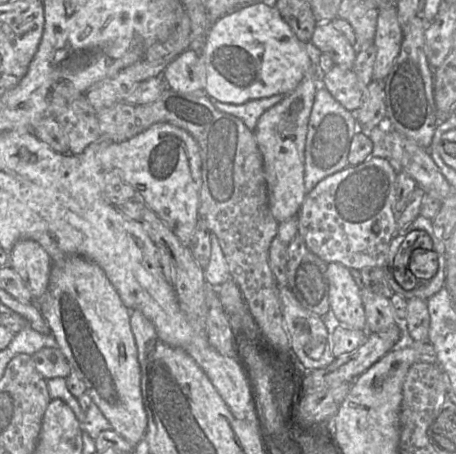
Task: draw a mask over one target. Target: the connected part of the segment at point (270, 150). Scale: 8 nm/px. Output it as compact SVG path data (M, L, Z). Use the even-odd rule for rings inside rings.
M310 41L306 46L310 65L305 77L292 92L284 96L281 102L260 116L253 131L263 157L269 208L279 223L297 216L307 194L304 188L304 149L315 94L322 84L324 73L319 67L321 52Z

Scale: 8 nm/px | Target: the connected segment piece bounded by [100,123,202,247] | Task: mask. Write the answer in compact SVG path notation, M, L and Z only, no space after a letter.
M156 123L140 134L121 142L112 142L100 155L105 170L119 172L136 191L139 198L171 229L182 244L189 247L199 219L201 189L201 158L194 138L185 130L168 123Z

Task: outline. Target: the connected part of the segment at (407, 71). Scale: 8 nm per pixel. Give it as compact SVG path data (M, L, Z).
M415 16L403 28L400 52L383 80L385 119L391 128L429 151L438 125L437 108L433 96L433 71L425 53L426 23Z

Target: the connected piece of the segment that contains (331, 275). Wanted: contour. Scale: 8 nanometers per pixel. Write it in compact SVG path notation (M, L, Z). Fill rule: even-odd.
M330 262L326 276L329 283L330 311L335 321L348 328L366 330L360 289L350 269L339 262Z

